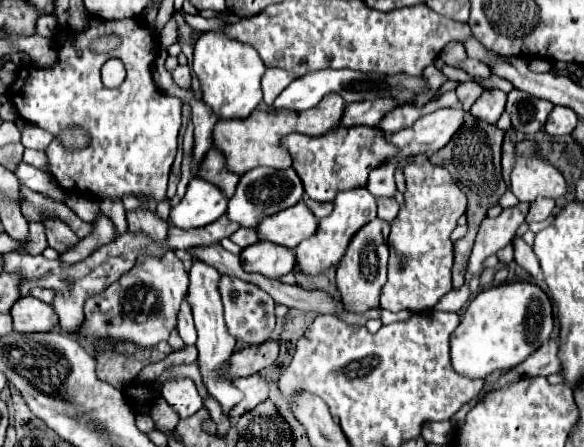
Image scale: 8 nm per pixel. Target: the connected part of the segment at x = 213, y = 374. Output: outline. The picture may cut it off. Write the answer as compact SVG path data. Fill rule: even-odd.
M196 261L190 269L190 289L188 289L188 303L192 307L194 313L194 325L198 331L198 341L196 341L196 349L198 349L198 367L202 373L202 381L208 389L208 393L220 403L222 413L228 415L228 411L242 401L242 391L234 387L234 379L228 373L230 367L230 355L234 353L236 341L234 337L230 337L224 317L222 317L222 301L220 301L220 293L218 293L218 281L220 281L220 273L202 263Z

